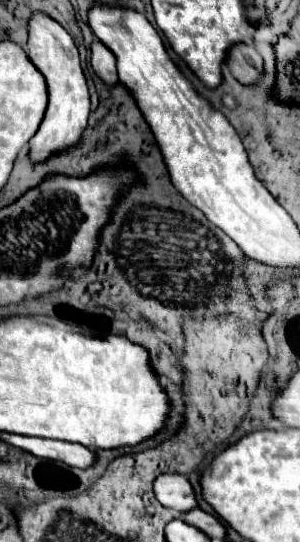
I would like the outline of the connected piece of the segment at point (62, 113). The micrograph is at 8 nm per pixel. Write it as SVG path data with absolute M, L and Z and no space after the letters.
M49 16L31 18L27 56L33 62L33 66L43 74L47 84L47 110L37 134L29 142L29 156L31 156L29 160L43 162L79 144L79 138L89 118L89 92L79 64L79 52L71 36Z

